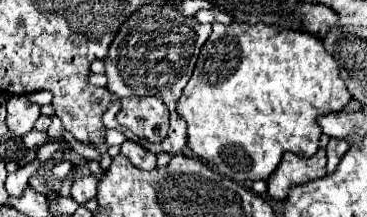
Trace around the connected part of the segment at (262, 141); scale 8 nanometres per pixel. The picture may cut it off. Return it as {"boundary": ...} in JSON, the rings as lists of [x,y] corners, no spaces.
{"boundary":[[[233,22],[233,26],[225,26],[225,24],[213,24],[213,32],[209,36],[209,40],[205,42],[205,46],[201,48],[199,60],[195,64],[193,76],[187,82],[183,96],[177,100],[177,114],[187,122],[187,146],[193,150],[193,154],[197,158],[201,158],[203,162],[207,162],[211,168],[215,168],[219,174],[233,178],[233,180],[263,180],[267,176],[273,174],[273,170],[277,168],[277,162],[281,162],[283,152],[293,152],[297,156],[309,158],[317,152],[319,148],[319,138],[321,138],[321,126],[317,124],[319,114],[329,114],[329,112],[337,112],[343,110],[351,100],[349,90],[345,90],[345,84],[339,78],[339,68],[337,62],[331,54],[325,52],[323,42],[319,38],[313,38],[313,34],[305,34],[305,32],[293,32],[293,30],[281,30],[279,26],[265,26],[265,24],[239,24]]]}

